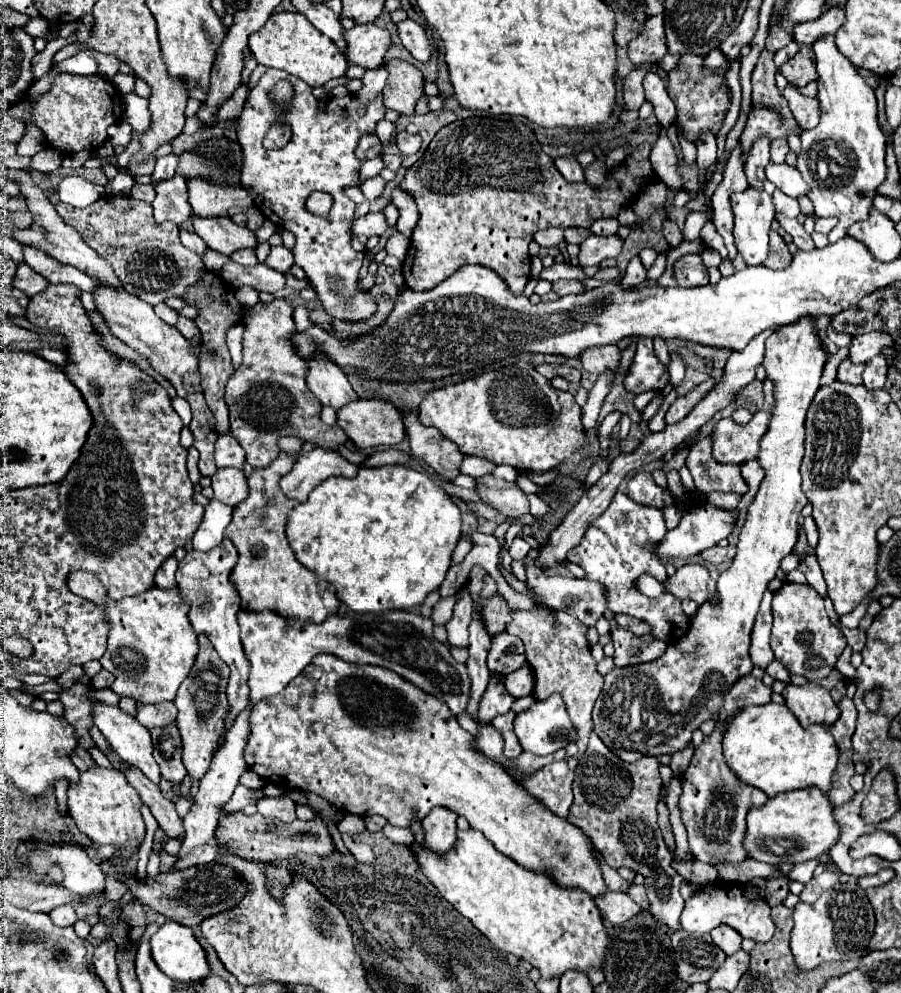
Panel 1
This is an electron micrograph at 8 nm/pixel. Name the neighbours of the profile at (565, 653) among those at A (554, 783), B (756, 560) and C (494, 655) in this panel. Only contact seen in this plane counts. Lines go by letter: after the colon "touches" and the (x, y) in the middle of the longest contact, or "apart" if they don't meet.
A: apart
B: touches (594, 704)
C: touches (522, 644)

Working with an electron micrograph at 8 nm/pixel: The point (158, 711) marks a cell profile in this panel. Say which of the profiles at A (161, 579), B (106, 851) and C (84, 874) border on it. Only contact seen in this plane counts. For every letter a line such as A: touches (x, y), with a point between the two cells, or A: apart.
A: apart
B: apart
C: apart

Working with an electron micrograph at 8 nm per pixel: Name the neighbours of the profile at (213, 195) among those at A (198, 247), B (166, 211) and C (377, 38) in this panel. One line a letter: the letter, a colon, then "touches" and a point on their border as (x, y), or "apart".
A: apart
B: touches (187, 196)
C: apart

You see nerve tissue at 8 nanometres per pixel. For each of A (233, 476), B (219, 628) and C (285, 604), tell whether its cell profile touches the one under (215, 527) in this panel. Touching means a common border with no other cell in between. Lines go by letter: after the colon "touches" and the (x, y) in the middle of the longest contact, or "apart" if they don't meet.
A: touches (222, 502)
B: touches (209, 549)
C: touches (229, 523)

